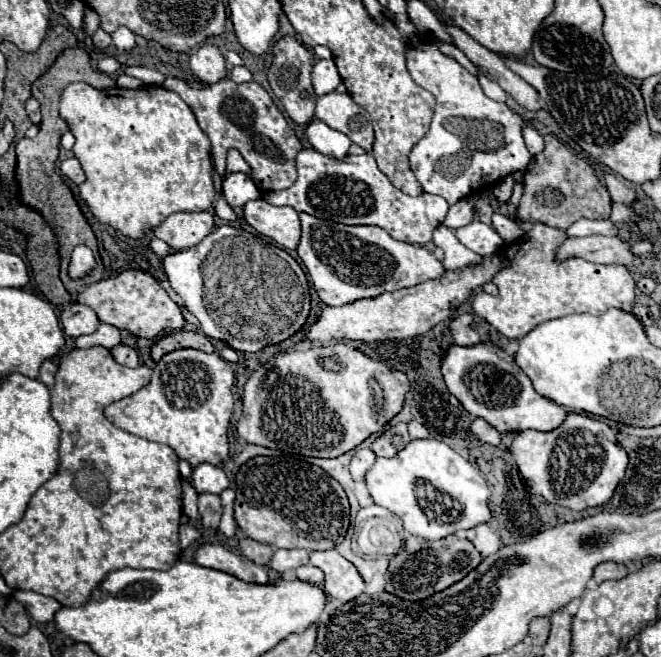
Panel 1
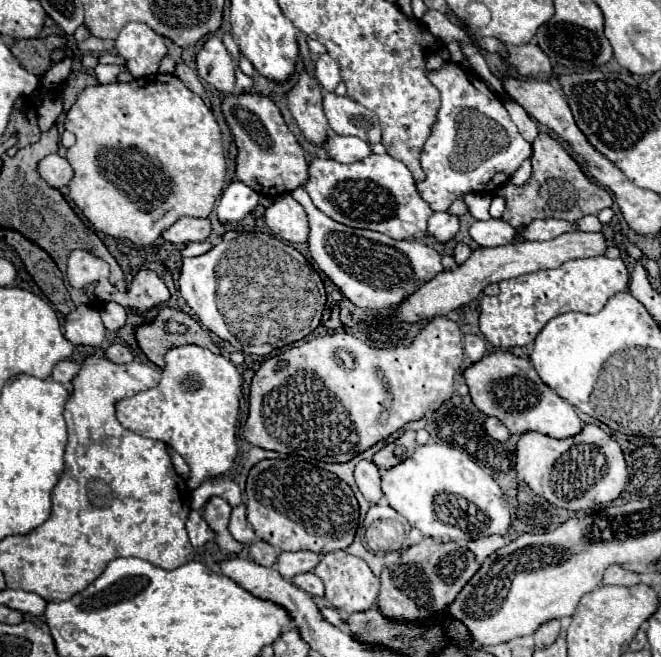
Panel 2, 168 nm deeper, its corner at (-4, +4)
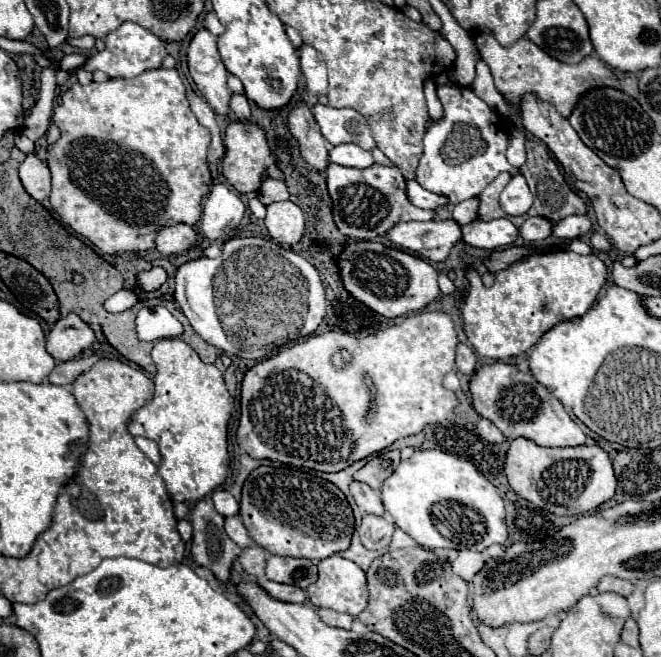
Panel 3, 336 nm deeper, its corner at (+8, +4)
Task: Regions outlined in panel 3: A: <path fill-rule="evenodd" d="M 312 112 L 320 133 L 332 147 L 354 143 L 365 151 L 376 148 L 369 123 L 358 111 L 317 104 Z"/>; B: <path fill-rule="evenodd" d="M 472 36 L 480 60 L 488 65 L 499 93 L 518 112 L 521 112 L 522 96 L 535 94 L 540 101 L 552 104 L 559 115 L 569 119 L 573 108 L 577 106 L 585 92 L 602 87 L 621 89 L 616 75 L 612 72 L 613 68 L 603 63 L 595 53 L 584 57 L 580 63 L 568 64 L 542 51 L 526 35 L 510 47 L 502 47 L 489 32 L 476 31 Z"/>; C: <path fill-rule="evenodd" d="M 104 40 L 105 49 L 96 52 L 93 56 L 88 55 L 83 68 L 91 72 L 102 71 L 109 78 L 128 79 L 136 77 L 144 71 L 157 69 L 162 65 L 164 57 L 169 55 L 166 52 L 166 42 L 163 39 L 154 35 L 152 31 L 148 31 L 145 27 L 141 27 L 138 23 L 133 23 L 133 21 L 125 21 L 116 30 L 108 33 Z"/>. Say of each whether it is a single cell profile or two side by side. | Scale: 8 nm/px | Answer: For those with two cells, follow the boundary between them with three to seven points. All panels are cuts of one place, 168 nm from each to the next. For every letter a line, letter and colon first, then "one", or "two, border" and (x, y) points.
A: one
B: one
C: one

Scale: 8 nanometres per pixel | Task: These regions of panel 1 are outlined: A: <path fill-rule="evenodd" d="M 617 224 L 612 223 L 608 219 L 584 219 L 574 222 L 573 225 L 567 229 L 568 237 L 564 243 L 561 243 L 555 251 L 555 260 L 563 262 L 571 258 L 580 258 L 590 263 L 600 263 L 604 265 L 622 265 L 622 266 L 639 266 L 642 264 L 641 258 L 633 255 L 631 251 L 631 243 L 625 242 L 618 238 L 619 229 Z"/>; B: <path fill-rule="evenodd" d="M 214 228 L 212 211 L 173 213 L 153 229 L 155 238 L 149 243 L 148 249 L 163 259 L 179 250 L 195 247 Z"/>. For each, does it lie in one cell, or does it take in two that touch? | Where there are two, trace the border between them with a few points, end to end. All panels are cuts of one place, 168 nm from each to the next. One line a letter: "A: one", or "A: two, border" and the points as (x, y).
A: two, border (568, 236), (584, 236), (589, 234), (616, 236)
B: two, border (155, 238), (164, 240), (178, 250)

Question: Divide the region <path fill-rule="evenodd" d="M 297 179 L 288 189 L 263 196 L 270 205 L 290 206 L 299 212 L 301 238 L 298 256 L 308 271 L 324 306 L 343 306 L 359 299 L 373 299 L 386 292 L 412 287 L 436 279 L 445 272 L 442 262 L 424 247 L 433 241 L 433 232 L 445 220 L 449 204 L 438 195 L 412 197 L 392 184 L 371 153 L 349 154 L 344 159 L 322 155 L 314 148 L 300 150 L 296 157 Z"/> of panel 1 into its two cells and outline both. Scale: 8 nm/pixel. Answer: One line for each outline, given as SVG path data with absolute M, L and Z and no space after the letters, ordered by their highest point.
M314 148L300 150L296 157L297 179L288 189L263 196L270 205L290 206L318 219L350 226L375 226L385 229L398 241L424 246L433 241L433 232L445 220L449 204L438 195L412 197L392 184L378 167L371 153L349 154L344 159L322 155Z
M299 212L299 218L301 238L296 251L324 306L373 299L386 292L436 279L445 272L442 262L424 246L398 241L381 227L343 225L305 212Z

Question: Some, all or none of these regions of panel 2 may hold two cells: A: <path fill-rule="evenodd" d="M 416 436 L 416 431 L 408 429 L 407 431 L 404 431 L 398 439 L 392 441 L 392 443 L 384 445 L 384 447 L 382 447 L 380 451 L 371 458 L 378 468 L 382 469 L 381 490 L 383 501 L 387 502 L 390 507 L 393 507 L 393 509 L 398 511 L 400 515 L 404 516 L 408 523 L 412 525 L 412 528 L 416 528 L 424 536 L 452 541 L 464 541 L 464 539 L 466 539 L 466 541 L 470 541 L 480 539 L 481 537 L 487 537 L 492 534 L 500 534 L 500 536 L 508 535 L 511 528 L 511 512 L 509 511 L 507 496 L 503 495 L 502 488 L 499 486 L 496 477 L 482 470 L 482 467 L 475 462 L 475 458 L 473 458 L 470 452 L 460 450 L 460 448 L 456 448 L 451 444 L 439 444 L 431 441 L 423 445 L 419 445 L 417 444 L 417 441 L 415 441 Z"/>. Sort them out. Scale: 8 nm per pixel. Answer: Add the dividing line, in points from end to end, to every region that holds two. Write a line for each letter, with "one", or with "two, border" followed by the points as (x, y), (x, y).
A: two, border (417, 444), (409, 456), (393, 466), (382, 470)

